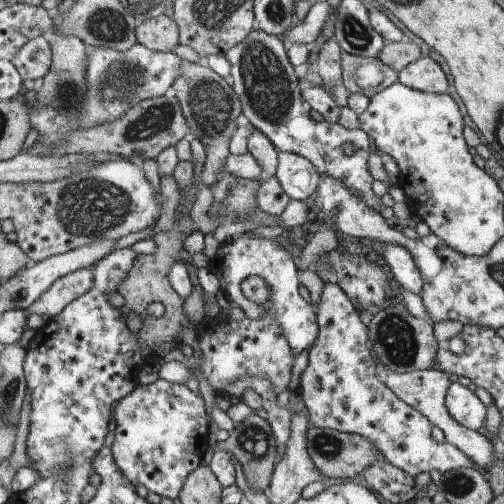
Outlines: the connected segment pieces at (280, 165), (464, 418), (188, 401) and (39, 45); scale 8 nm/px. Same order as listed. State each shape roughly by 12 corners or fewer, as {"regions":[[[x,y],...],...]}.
{"regions":[[[277,152],[277,180],[291,199],[316,192],[320,177],[302,156]],[[463,380],[451,383],[445,406],[452,419],[477,431],[488,407]],[[159,379],[116,406],[134,487],[179,498],[209,450],[206,404]],[[48,36],[22,46],[11,64],[38,82],[52,69]]]}

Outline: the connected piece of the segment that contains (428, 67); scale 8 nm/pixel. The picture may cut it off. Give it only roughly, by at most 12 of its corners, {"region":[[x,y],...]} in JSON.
{"region":[[421,58],[399,73],[404,86],[426,93],[448,93],[442,68]]}

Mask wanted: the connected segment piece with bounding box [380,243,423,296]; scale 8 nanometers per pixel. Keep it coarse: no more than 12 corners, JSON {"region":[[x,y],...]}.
{"region":[[382,246],[394,280],[420,295],[423,279],[412,256],[400,246]]}

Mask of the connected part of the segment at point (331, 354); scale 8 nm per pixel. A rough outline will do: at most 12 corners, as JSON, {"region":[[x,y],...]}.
{"region":[[336,283],[300,400],[415,479],[472,467],[377,377],[365,319]]}

